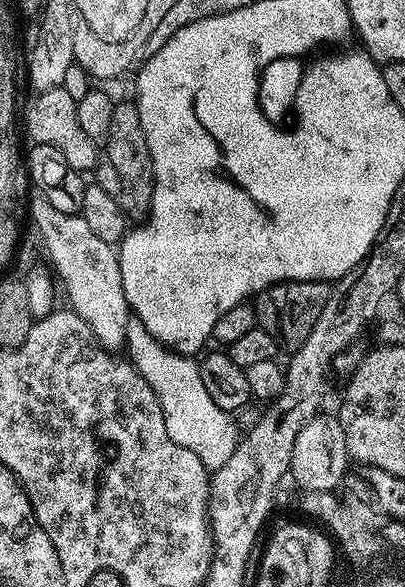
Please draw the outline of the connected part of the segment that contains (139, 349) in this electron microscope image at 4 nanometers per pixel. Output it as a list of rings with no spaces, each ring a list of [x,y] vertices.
[[[132,321],[127,326],[125,351],[130,362],[134,363],[135,368],[145,377],[145,381],[149,381],[149,389],[153,389],[161,405],[161,413],[165,417],[165,429],[169,429],[169,437],[173,437],[177,445],[189,449],[189,453],[197,453],[197,457],[201,457],[201,461],[207,466],[208,472],[214,473],[217,469],[221,469],[221,465],[225,465],[225,461],[233,457],[233,449],[239,444],[241,431],[240,428],[235,428],[235,423],[231,420],[234,418],[228,412],[217,409],[217,405],[213,405],[213,400],[210,399],[209,392],[205,390],[205,385],[201,381],[198,362],[194,358],[178,355],[170,347],[165,347],[156,341],[142,321]]]

